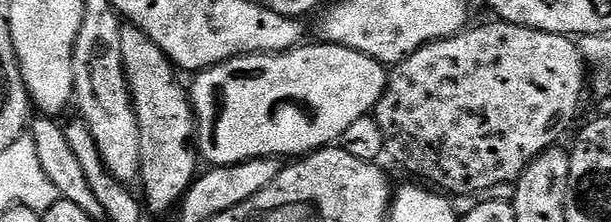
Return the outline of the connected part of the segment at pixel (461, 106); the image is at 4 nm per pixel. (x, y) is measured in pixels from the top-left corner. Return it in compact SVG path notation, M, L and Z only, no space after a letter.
M491 19L488 25L479 25L476 29L468 27L456 37L429 43L413 51L413 55L409 55L404 61L398 61L390 70L387 86L381 99L375 104L373 116L383 132L383 148L386 156L388 158L391 156L401 168L408 169L411 173L420 173L424 177L422 178L424 182L432 181L427 183L438 187L444 194L481 195L489 187L514 182L544 151L560 144L559 136L574 123L575 116L579 113L579 104L583 101L583 84L587 81L587 69L589 70L589 65L583 52L570 36Z

